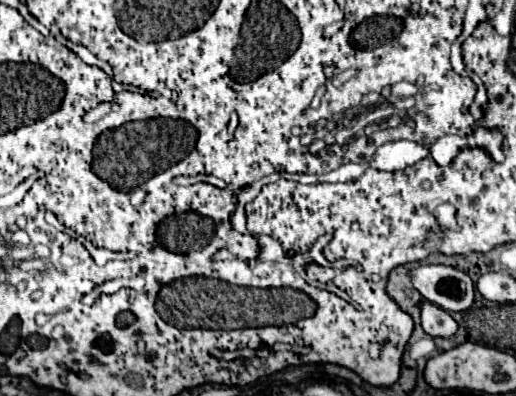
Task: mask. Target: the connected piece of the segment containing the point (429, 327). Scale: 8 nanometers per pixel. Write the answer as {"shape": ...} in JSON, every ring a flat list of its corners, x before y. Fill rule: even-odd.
{"shape":[[418,303,422,311,422,329,430,337,452,337,458,329,458,323,450,317,448,311,444,311,438,305,432,303]]}

